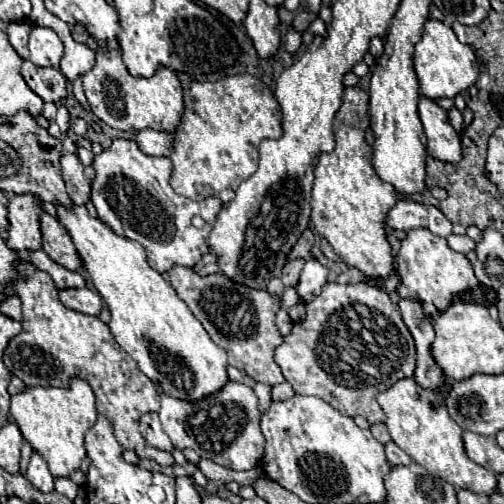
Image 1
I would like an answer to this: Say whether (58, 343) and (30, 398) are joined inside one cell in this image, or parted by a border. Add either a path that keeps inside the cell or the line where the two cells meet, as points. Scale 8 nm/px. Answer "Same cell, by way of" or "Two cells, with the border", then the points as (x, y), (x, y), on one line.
Two cells, with the border (26, 387), (41, 386), (68, 389), (70, 380), (74, 378), (82, 379), (91, 386), (95, 394), (98, 416)

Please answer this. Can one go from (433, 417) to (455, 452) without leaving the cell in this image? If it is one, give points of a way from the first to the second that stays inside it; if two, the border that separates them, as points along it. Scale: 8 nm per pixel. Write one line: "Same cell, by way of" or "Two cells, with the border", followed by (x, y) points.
Same cell, by way of (451, 432)

